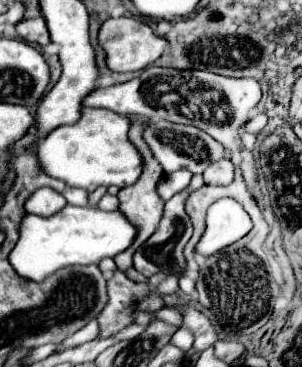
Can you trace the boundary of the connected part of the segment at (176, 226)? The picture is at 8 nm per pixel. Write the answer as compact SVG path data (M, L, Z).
M194 175L192 183L190 183L184 191L176 193L170 201L166 201L164 217L162 217L158 229L154 231L154 235L152 235L152 237L136 251L136 255L134 255L134 267L136 267L144 277L152 277L152 275L162 273L162 271L168 273L168 275L182 277L182 271L186 269L184 247L186 247L186 243L190 241L192 231L194 231L194 229L192 229L192 221L188 219L188 215L186 215L186 211L184 211L184 201L186 201L186 197L188 197L192 191L196 191L196 189L202 187L202 185L204 185L202 175Z

